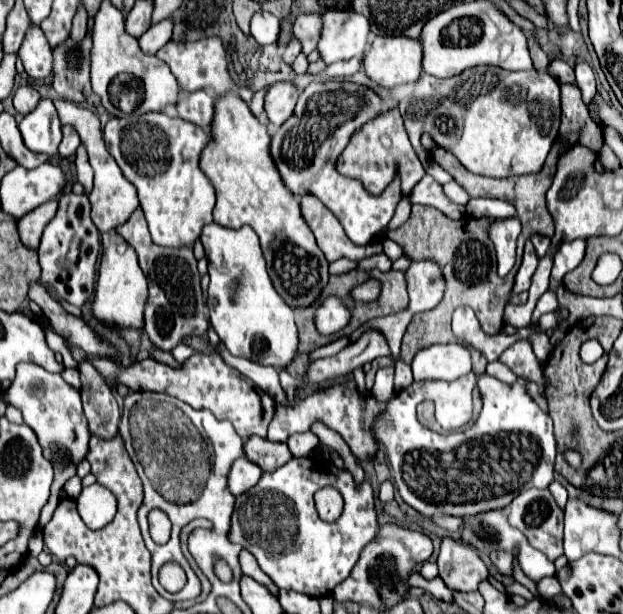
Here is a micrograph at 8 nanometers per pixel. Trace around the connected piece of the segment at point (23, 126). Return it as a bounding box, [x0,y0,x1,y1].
[20,99,62,157]

